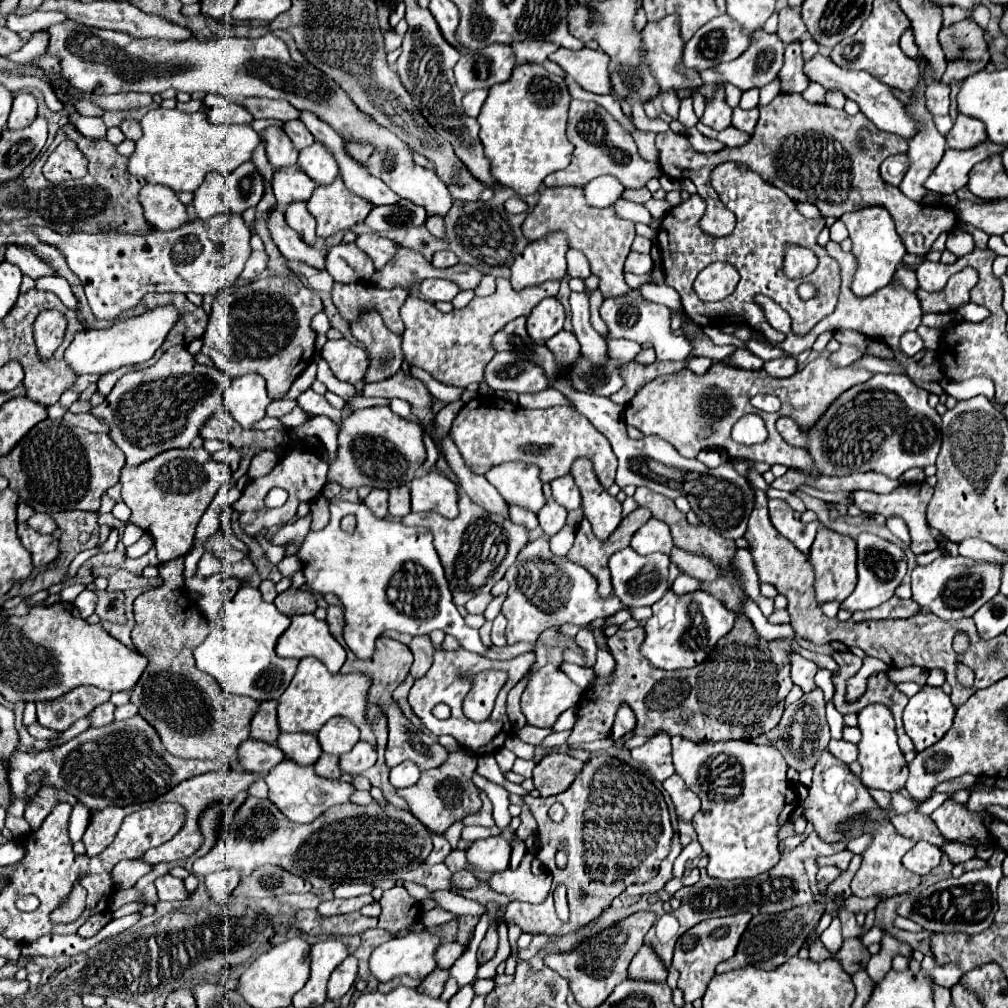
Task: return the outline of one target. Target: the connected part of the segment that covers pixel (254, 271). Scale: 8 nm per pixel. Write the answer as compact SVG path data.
M252 251L248 261L246 261L244 271L240 273L240 279L252 281L258 273L262 273L266 269L266 263L268 263L268 255L264 251Z

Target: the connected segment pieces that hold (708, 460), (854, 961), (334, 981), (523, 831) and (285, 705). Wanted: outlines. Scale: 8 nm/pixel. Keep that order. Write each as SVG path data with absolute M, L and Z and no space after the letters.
M700 451L696 455L696 459L700 459L706 467L716 467L716 465L720 465L720 463L726 461L726 457L722 453L718 453L718 451Z
M855 937L844 939L844 945L840 948L840 953L836 953L834 957L836 957L836 961L840 961L842 969L852 975L852 973L866 967L866 963L870 959L870 953L868 953L867 947L862 945L862 941Z
M350 955L346 961L342 961L334 969L334 973L328 981L328 999L336 1001L336 999L344 997L350 991L350 987L354 985L356 975L358 975L358 959L354 955Z
M512 795L510 797L510 801L512 803L518 803L520 807L522 807L522 813L520 813L520 819L522 819L522 825L520 825L520 837L522 839L526 839L526 837L530 837L532 833L536 833L536 829L538 829L538 825L536 825L536 819L534 819L534 815L530 813L530 809L528 809L528 805L522 801L522 797L516 797L516 795Z
M304 657L298 663L296 675L290 687L282 693L278 703L278 723L282 731L306 731L318 733L320 727L332 717L348 717L354 725L360 727L360 739L370 741L376 745L376 737L366 723L366 709L368 709L368 689L372 681L364 673L330 673L322 661L316 657Z

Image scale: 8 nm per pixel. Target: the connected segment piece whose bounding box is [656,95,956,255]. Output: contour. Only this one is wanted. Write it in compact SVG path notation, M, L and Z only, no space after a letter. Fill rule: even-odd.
M778 95L770 105L760 107L756 131L742 147L724 147L718 153L698 153L684 135L666 131L656 135L656 149L664 175L670 179L690 179L696 185L698 195L706 199L702 223L712 225L712 235L728 235L734 229L734 221L728 221L728 209L714 199L714 193L708 193L712 169L726 161L746 165L766 183L788 193L788 197L794 201L814 203L824 217L840 219L844 213L856 209L884 205L894 219L896 231L902 237L906 251L912 255L926 255L938 235L942 231L950 231L956 223L954 211L908 201L898 187L884 185L884 181L880 181L880 163L888 155L906 153L908 141L890 133L880 133L880 129L876 129L876 125L872 125L872 121L868 121L862 113L850 117L840 109L808 103L802 99L802 95Z

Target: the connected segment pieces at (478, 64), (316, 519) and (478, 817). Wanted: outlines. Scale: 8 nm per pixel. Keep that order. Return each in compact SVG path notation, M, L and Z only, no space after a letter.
M488 45L480 51L470 51L460 57L454 67L456 83L462 91L490 89L496 83L506 83L516 67L516 57L508 45Z
M316 497L316 501L312 501L310 505L312 511L312 529L322 529L328 525L328 501L326 497Z
M480 793L480 797L482 797L482 809L478 813L474 813L474 815L468 815L462 823L464 825L486 825L486 827L492 827L494 825L492 803L490 803L490 799L484 793Z

